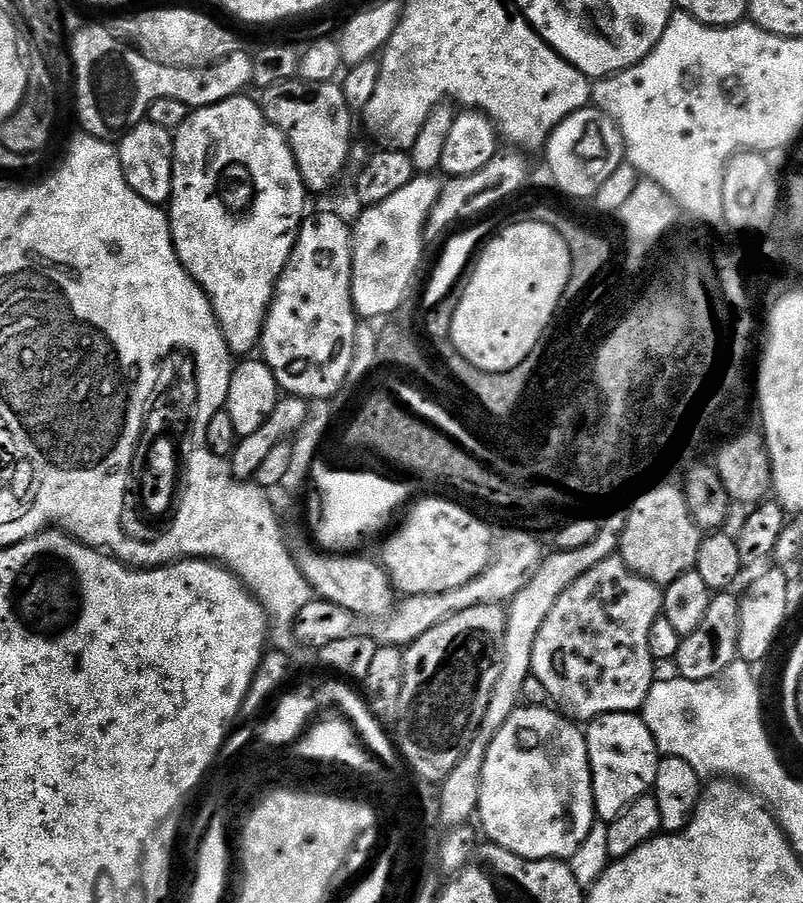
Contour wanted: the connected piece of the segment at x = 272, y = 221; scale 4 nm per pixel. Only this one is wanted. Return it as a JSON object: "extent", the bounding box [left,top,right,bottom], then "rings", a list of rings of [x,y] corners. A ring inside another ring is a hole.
{"extent":[166,104,306,342],"rings":[[[212,104],[212,118],[204,118],[210,120],[210,124],[204,126],[204,144],[196,144],[196,158],[186,160],[184,184],[178,186],[178,182],[172,182],[172,199],[166,211],[178,258],[212,301],[224,337],[231,341],[250,336],[254,342],[254,338],[263,337],[272,293],[288,265],[300,226],[306,219],[306,189],[286,138],[265,118],[263,107],[258,109],[258,116],[232,116],[226,112],[220,126],[214,126],[214,118]]]}

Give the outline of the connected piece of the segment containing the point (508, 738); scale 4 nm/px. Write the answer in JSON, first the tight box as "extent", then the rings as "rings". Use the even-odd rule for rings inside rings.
{"extent":[478,706,597,861],"rings":[[[521,706],[517,708],[514,714],[510,714],[510,718],[504,723],[502,730],[498,730],[494,742],[488,747],[486,762],[482,766],[478,820],[480,816],[481,825],[479,824],[479,827],[482,829],[482,832],[482,827],[484,827],[484,832],[488,835],[485,837],[491,843],[502,846],[522,858],[526,858],[527,860],[567,861],[578,850],[578,846],[582,846],[586,834],[590,834],[592,825],[597,819],[594,794],[592,793],[592,771],[590,770],[590,762],[588,761],[588,742],[585,733],[581,729],[579,732],[576,729],[579,727],[569,717],[561,714],[559,711],[553,710],[551,707],[548,708],[527,708],[527,706]]]}

